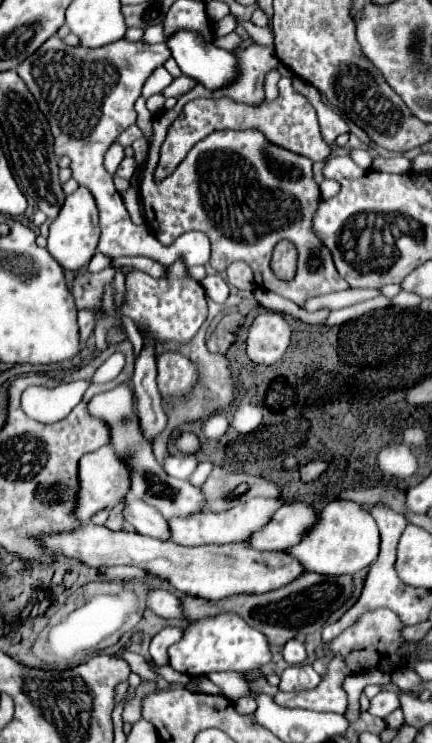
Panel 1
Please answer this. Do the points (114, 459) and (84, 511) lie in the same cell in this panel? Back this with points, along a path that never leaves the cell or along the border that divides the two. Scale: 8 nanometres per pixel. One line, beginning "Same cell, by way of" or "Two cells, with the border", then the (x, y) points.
Same cell, by way of (101, 497)

